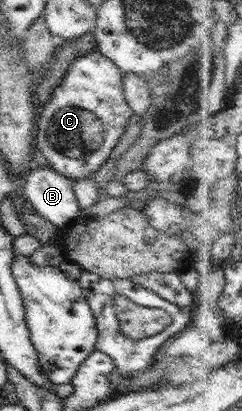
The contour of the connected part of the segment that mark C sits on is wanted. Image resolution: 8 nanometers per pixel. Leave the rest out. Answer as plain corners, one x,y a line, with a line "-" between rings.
98,48
72,62
51,99
38,110
35,146
58,173
74,181
88,179
108,160
134,112
124,98
124,76

